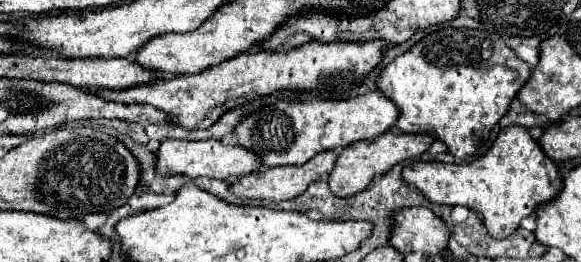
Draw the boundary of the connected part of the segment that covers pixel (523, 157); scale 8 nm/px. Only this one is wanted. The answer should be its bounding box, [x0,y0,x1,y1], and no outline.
[401,126,563,238]

